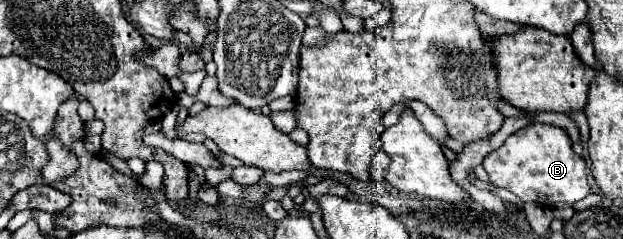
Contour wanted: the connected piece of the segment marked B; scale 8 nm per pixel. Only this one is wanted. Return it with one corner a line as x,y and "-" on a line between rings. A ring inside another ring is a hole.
532,123
522,131
516,131
500,149
492,151
484,159
482,167
496,187
504,187
518,195
520,201
530,201
536,205
574,205
590,193
586,161
580,155
574,155
568,133
554,125

